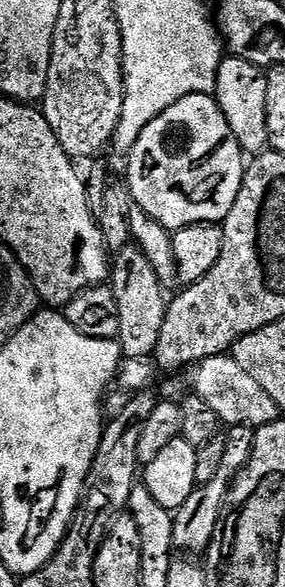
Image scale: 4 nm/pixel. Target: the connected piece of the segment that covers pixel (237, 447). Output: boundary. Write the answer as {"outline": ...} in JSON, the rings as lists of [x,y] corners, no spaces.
{"outline":[[[247,425],[228,426],[224,438],[223,464],[219,466],[219,472],[215,474],[215,479],[211,479],[211,483],[206,485],[198,485],[194,489],[191,499],[187,499],[187,503],[183,503],[183,507],[179,507],[173,513],[174,550],[188,551],[193,555],[201,555],[208,550],[215,535],[215,527],[221,518],[223,506],[229,496],[231,482],[249,462],[249,456],[255,443],[255,429],[253,427]]]}

